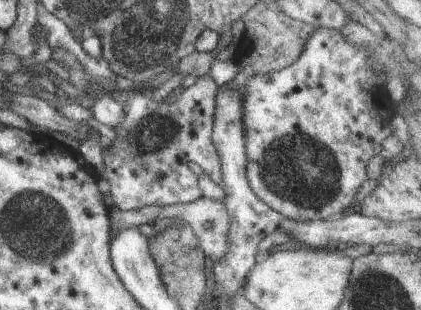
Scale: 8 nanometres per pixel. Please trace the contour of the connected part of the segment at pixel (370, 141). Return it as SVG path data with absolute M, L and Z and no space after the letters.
M318 28L312 31L312 35L308 37L308 41L302 47L300 57L292 65L288 65L288 67L284 67L284 69L280 69L272 75L264 75L264 77L258 75L256 79L252 77L246 85L244 103L241 105L243 131L246 131L244 134L247 158L246 178L256 197L260 201L264 201L272 211L282 215L287 222L326 221L326 219L332 219L347 213L358 189L368 180L366 167L370 159L381 153L382 142L385 139L394 136L395 132L392 129L394 128L393 123L396 122L396 116L395 112L392 111L392 101L386 87L392 76L379 65L372 67L372 63L368 63L368 55L369 52L364 50L364 45L350 43L340 31Z

